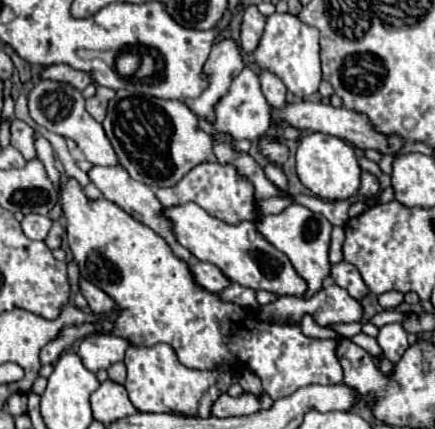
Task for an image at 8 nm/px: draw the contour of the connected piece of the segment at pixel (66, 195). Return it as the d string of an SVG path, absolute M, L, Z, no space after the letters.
M63 177L61 189L61 205L63 217L67 221L67 241L73 251L75 261L79 263L81 277L103 289L119 307L121 323L111 329L111 335L123 337L129 345L135 347L151 347L157 343L167 343L175 349L181 365L189 369L217 369L219 365L237 367L243 365L253 371L261 383L263 391L271 399L281 399L295 393L305 385L337 385L343 383L343 369L335 355L337 339L313 339L301 333L301 325L287 323L267 323L261 321L249 309L243 309L235 303L221 301L217 293L205 291L195 283L195 277L189 269L189 263L179 259L167 241L155 233L151 227L133 219L121 207L107 199L89 201L75 179Z

